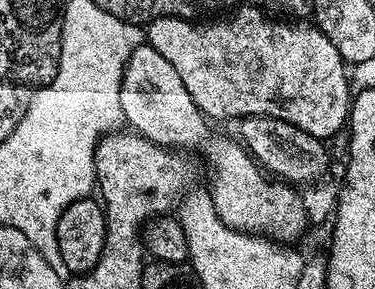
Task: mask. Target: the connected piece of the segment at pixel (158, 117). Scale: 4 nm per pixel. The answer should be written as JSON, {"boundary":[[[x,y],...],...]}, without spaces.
{"boundary":[[[147,42],[141,43],[130,54],[129,61],[125,64],[119,90],[119,104],[124,123],[132,131],[138,132],[140,136],[146,136],[148,140],[164,148],[180,150],[186,154],[198,152],[205,159],[205,164],[209,167],[209,181],[207,181],[209,194],[213,197],[215,214],[219,214],[224,224],[246,234],[263,236],[266,240],[274,241],[282,246],[292,245],[292,240],[297,240],[304,234],[307,217],[302,197],[298,194],[296,196],[289,189],[292,187],[284,183],[269,184],[270,177],[240,143],[228,144],[223,137],[216,136],[209,129],[210,121],[197,109],[191,94],[187,94],[187,86],[183,86],[175,66],[171,66],[171,62],[167,62],[167,58],[163,58],[163,54],[159,54],[159,50],[155,50]]]}

